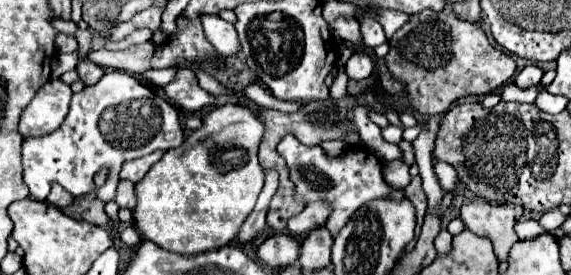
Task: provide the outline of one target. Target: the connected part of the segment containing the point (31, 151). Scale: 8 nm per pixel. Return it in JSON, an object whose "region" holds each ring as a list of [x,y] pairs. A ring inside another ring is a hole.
{"region":[[[107,70],[97,84],[73,94],[69,114],[61,128],[47,136],[23,140],[23,180],[35,200],[45,200],[51,192],[51,182],[59,182],[73,196],[97,192],[103,202],[109,202],[115,198],[123,162],[155,150],[177,148],[183,140],[185,132],[171,104],[145,88],[137,78]],[[101,168],[107,168],[109,174],[105,184],[95,190],[93,176]]]}

